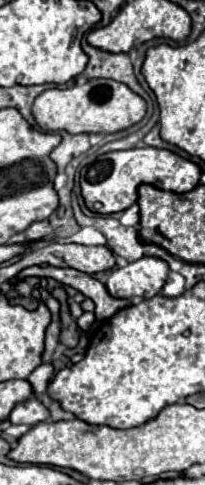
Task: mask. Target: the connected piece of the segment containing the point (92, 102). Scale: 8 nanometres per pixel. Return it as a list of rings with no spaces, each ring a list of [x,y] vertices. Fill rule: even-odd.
[[[89,79],[83,85],[71,85],[65,89],[53,87],[43,91],[33,101],[33,117],[37,125],[43,131],[69,131],[69,133],[117,133],[121,129],[127,129],[135,123],[139,123],[145,117],[145,99],[139,97],[135,91],[131,91],[125,83],[113,81],[113,79]]]

